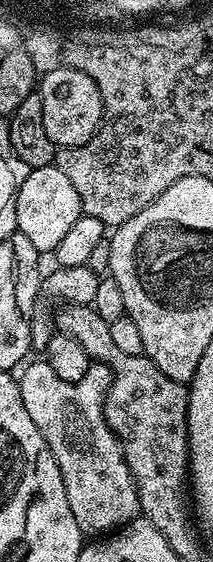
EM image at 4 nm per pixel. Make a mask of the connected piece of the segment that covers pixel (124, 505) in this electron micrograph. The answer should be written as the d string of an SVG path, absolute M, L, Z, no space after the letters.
M45 359L33 361L21 370L22 377L17 378L20 399L24 399L24 408L32 423L36 423L40 435L44 435L60 467L72 516L86 535L106 535L121 529L135 520L140 510L138 492L128 471L122 442L106 422L102 406L106 402L106 392L110 390L110 369L107 365L91 363L84 379L68 383L68 379L60 379L60 375L52 371Z

